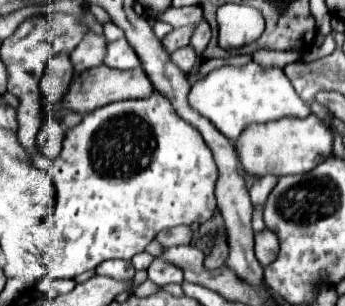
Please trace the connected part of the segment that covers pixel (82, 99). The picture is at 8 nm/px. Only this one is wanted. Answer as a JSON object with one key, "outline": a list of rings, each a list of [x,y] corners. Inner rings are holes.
{"outline":[[[106,65],[100,67],[90,67],[86,71],[80,71],[74,75],[66,97],[62,99],[62,109],[64,111],[76,111],[76,113],[90,113],[98,107],[104,107],[108,103],[114,101],[124,101],[124,99],[142,99],[148,97],[152,93],[152,85],[150,79],[146,77],[144,69],[128,69],[128,71],[118,71],[118,69],[110,69]]]}

